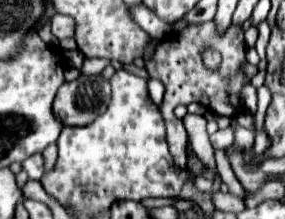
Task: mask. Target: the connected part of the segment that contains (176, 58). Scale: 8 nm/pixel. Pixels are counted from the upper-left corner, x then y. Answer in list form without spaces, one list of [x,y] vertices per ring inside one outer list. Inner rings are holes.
[[[204,22],[204,24],[190,24],[186,30],[166,38],[156,48],[156,54],[150,58],[150,62],[146,62],[146,70],[148,70],[150,78],[160,80],[166,88],[160,112],[162,112],[162,118],[166,124],[166,140],[176,166],[188,168],[186,155],[188,139],[184,124],[175,116],[174,108],[178,105],[196,102],[204,108],[216,110],[216,112],[218,112],[218,106],[234,106],[234,112],[238,112],[238,108],[242,106],[240,90],[248,82],[240,70],[244,60],[246,60],[246,44],[244,44],[244,32],[240,30],[240,26],[234,24],[234,26],[230,26],[230,30],[226,34],[220,36],[216,32],[214,22]],[[206,48],[222,52],[222,64],[218,70],[208,70],[204,66],[202,56],[204,56]]]

